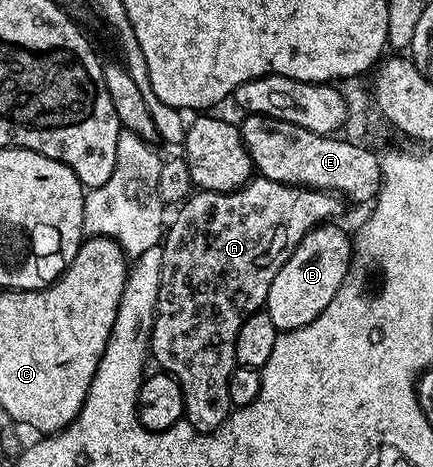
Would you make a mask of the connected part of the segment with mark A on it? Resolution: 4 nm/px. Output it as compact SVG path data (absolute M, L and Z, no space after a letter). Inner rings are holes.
M260 176L250 178L245 185L231 192L202 190L190 193L180 203L179 217L164 231L160 244L163 268L157 311L153 314L153 330L149 334L149 348L152 361L154 358L161 365L158 367L170 374L179 388L183 388L184 421L201 434L210 434L230 421L234 407L227 384L231 380L231 372L238 366L235 340L239 336L241 323L264 307L271 282L305 234L321 223L336 219L336 214L341 210L340 204L338 195L330 191L288 186Z

